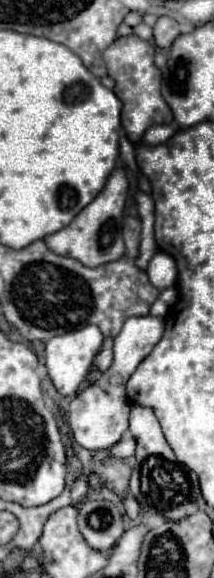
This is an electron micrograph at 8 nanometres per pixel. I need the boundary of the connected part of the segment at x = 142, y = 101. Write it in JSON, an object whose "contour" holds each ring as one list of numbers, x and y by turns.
{"contour":[[137,35,119,37,103,51,107,73,109,73,109,77,115,79,113,91,123,103,121,123,123,123,131,143,139,143,143,133,151,125,163,125,163,123,173,121,171,119,173,113,171,113,169,105,163,101,163,97,161,97,161,71,153,63,153,53,155,53,153,45,139,39]]}

